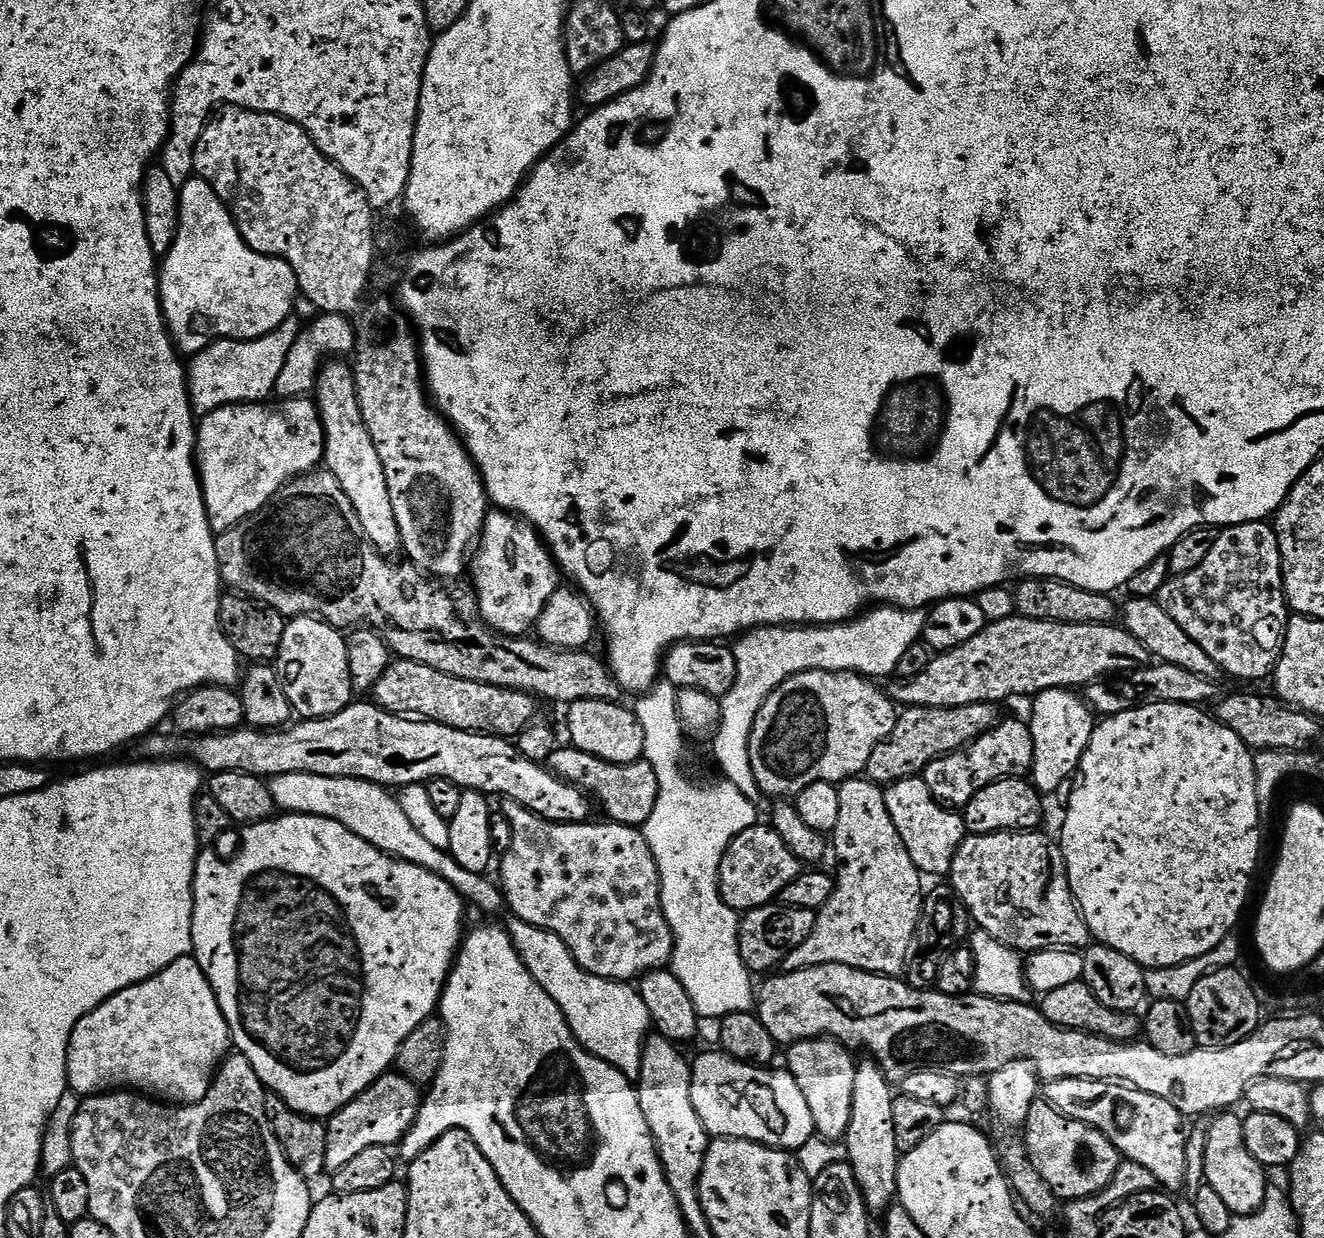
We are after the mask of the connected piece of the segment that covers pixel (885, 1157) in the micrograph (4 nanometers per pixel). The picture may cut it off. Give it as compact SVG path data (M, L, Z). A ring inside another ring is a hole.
M861 1059L854 1074L854 1098L850 1110L850 1126L846 1143L848 1146L847 1164L854 1170L854 1178L862 1190L869 1213L883 1214L897 1199L896 1175L900 1169L902 1153L894 1142L894 1095L893 1085L882 1074L876 1061Z

